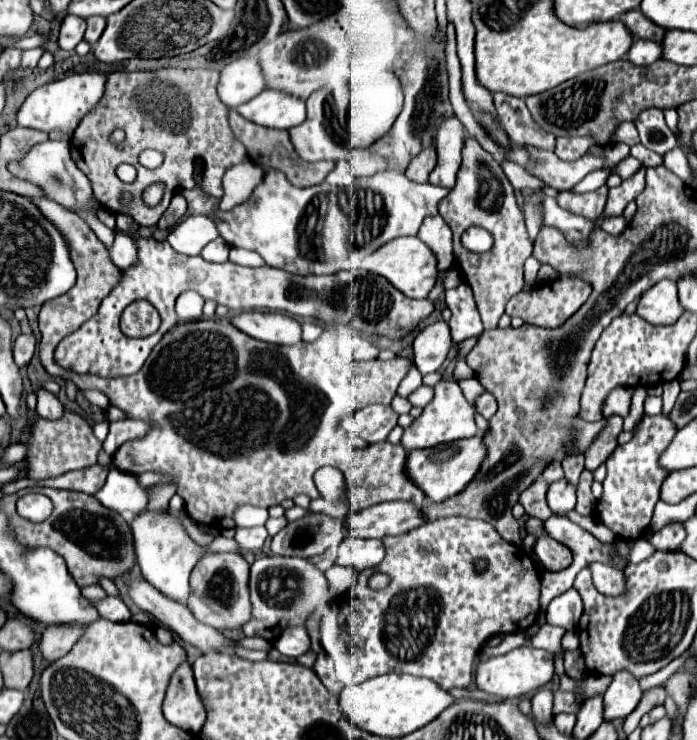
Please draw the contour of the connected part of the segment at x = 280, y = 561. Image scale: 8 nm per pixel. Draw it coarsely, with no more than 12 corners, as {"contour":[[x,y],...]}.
{"contour":[[303,557],[251,565],[245,637],[275,641],[329,597]]}

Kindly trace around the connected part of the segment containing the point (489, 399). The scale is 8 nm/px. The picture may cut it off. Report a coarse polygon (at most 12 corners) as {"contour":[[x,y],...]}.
{"contour":[[489,391],[477,397],[475,407],[485,419],[497,411],[497,401]]}

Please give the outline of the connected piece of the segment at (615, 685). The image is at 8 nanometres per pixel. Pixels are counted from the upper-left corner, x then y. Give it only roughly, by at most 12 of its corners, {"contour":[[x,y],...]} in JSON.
{"contour":[[613,673],[605,691],[605,719],[625,719],[637,707],[639,681]]}

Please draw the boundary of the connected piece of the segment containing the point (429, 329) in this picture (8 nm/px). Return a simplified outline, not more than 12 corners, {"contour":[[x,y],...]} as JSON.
{"contour":[[437,321],[413,341],[421,375],[443,365],[453,341],[449,325]]}

